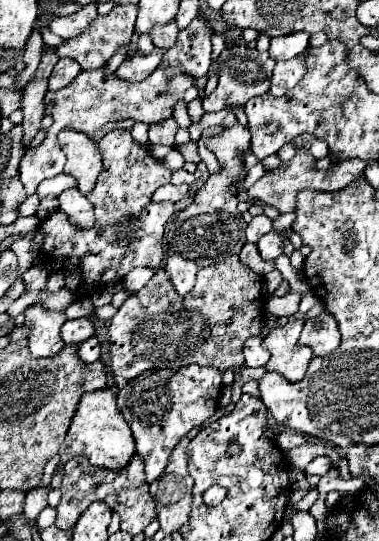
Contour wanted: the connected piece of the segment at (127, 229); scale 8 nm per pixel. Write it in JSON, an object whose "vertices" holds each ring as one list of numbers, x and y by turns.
{"vertices":[[119,129,109,131,97,143,97,147,103,153,103,171,97,179,93,191,87,195,87,199,95,207,95,217,97,217,95,227,89,229,89,231,81,231,81,229,77,229,69,223,69,219,63,211,55,211,53,215,49,215,39,225,39,231,43,233,41,253,43,253,47,263,51,263,51,259,57,261,57,259,79,257,81,259,79,267,81,267,83,283,93,285,95,289,103,289,105,285,113,285,113,283,123,281,123,277,135,267,157,269,161,265,161,259,163,259,163,231,165,231,165,223,175,213,175,205,173,203,153,203,151,201,151,195,155,193,155,189,169,183,171,171,159,159,151,157,147,147,135,143,129,131,119,131]]}

